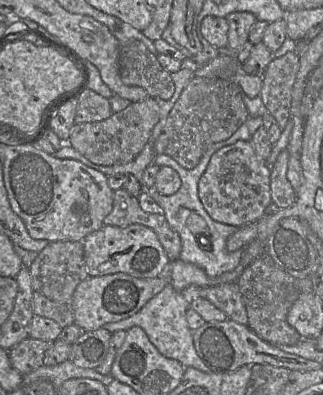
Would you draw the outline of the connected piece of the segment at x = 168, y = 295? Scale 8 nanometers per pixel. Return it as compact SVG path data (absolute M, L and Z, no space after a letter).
M169 283L132 317L105 324L103 327L111 334L116 331L127 331L134 326L140 327L150 342L164 357L177 360L184 368L192 367L202 372L209 372L208 367L195 350L192 330L189 328L186 320L187 308L188 303L184 299L183 294L177 292Z

